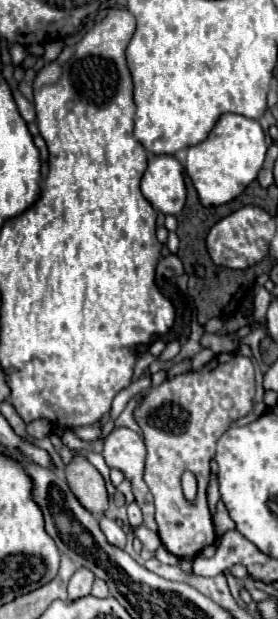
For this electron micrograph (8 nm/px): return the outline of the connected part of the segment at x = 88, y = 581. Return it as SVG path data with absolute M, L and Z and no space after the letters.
M78 568L68 584L68 598L76 600L82 596L88 596L92 582L94 582L94 574L90 574L90 570L86 570L86 568Z

